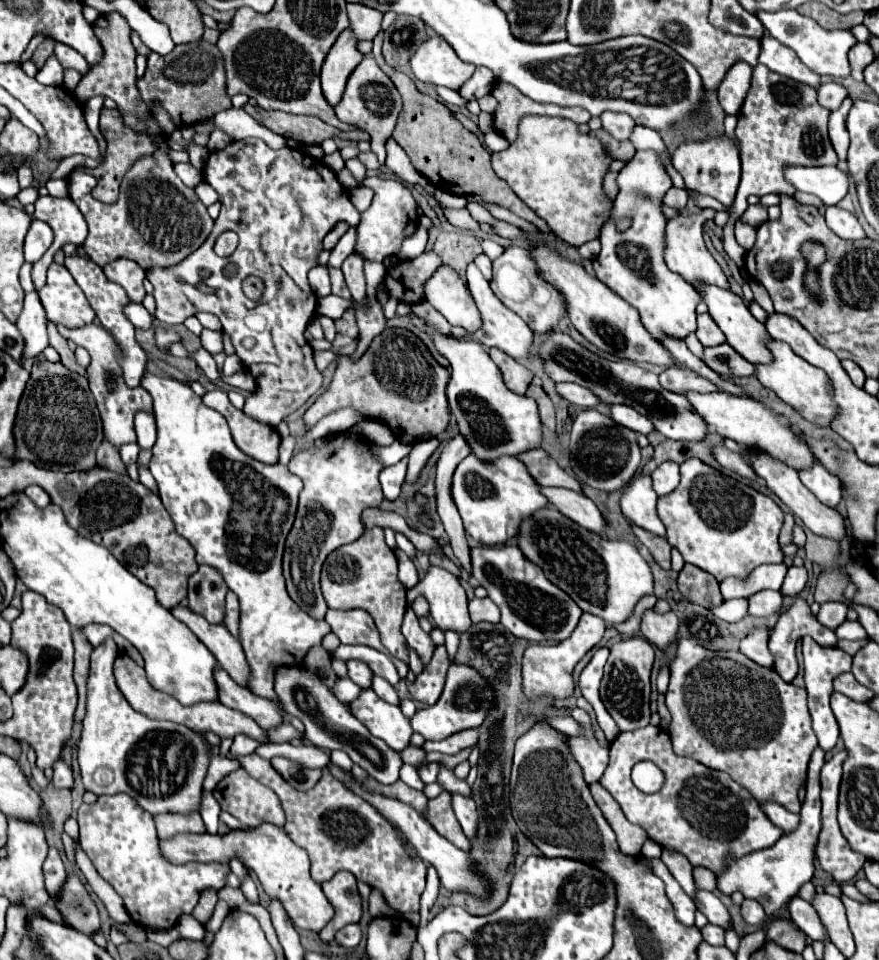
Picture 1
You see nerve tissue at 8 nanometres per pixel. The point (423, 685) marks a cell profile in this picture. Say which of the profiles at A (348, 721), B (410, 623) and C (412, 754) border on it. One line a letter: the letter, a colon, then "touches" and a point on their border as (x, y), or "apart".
A: apart
B: touches (431, 655)
C: apart

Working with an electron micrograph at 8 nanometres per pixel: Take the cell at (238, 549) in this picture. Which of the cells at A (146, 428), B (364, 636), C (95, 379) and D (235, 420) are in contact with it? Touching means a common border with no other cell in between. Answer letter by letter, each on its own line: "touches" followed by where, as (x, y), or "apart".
A: touches (156, 432)
B: touches (328, 624)
C: touches (150, 398)
D: touches (232, 438)

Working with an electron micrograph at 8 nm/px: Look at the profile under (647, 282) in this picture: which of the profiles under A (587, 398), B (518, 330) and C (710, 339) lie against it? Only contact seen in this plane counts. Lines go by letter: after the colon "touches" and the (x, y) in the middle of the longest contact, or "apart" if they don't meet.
A: apart
B: apart
C: touches (696, 323)

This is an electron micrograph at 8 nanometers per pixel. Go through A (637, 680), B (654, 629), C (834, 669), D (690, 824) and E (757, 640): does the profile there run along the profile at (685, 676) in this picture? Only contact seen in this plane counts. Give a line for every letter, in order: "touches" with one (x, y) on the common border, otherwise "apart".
A: apart
B: touches (673, 646)
C: touches (810, 717)
D: touches (712, 768)
E: touches (753, 660)

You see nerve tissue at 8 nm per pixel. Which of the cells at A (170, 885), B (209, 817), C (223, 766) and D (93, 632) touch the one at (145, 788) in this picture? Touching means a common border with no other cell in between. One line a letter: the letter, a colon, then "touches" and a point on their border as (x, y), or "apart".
A: touches (133, 798)
B: touches (201, 801)
C: touches (207, 770)
D: touches (103, 641)

